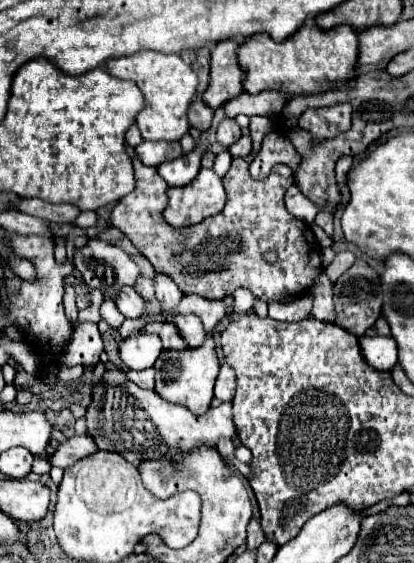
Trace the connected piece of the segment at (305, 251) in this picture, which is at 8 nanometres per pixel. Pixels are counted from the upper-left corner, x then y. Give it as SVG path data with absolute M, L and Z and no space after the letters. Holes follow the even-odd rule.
M252 140L252 152L248 158L234 158L232 168L224 176L224 188L228 192L228 202L224 210L216 216L206 218L204 222L190 226L190 228L174 228L170 226L164 216L160 216L160 210L166 208L168 204L168 184L158 176L156 168L144 166L134 148L128 150L128 156L132 158L134 164L134 176L136 176L136 188L128 196L124 196L112 210L110 224L120 228L130 242L144 254L156 272L166 274L170 280L176 282L182 294L198 294L202 298L224 298L232 294L236 288L248 288L254 296L262 300L286 300L292 302L296 296L304 294L310 290L318 274L322 272L322 248L316 240L312 240L312 234L306 234L306 224L292 214L288 214L284 206L284 192L288 186L294 184L293 172L285 164L276 164L270 172L270 176L262 182L254 180L248 174L248 164L252 158L260 152L262 140ZM266 252L276 252L278 258L276 262L268 262L264 258Z

